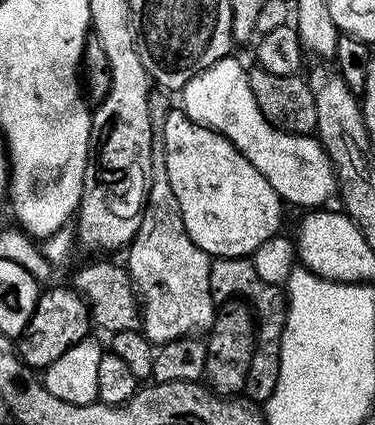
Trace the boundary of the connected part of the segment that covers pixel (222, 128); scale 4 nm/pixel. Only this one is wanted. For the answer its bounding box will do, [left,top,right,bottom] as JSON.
[182,57,337,209]

